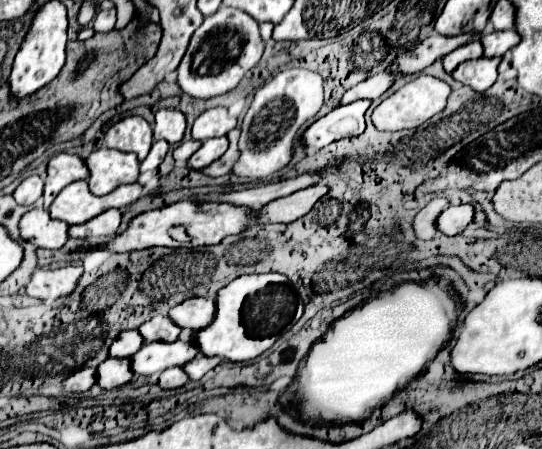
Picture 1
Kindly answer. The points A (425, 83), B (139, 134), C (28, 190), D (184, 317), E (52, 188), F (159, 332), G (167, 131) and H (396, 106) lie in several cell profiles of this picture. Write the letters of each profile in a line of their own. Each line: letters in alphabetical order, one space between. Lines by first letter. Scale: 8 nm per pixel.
A H
B
C
D
E
F
G

